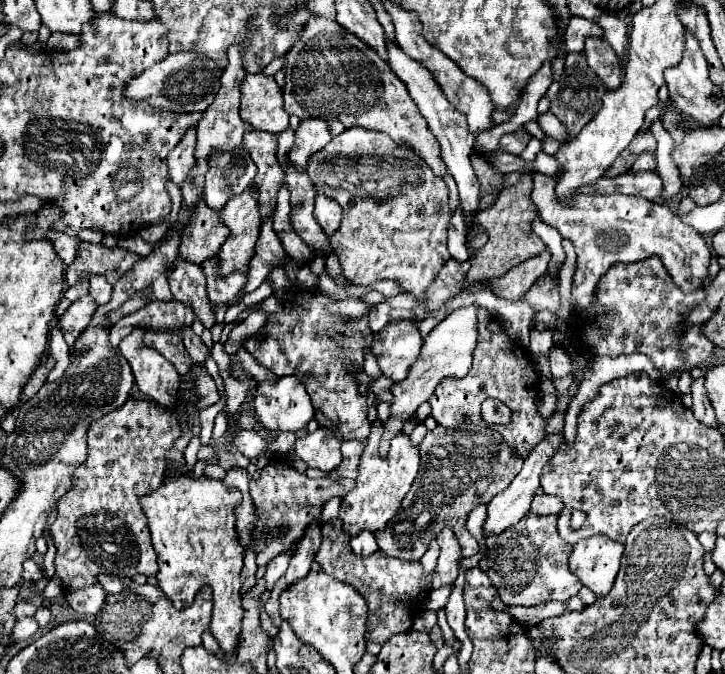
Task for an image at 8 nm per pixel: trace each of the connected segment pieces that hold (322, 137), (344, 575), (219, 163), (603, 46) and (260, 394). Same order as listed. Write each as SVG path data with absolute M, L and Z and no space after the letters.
M306 118L296 128L296 140L290 150L290 160L294 160L296 168L306 168L310 154L322 150L330 142L330 126L322 118Z
M330 520L322 526L322 546L314 560L320 564L322 572L332 574L338 580L354 586L364 596L364 600L368 602L366 650L370 654L378 654L386 638L412 630L412 610L418 606L418 600L432 590L430 576L424 576L420 562L404 562L398 558L382 556L380 550L366 558L352 554L350 544L346 540L344 544L340 544L340 534L332 536L332 522L340 520Z
M238 148L226 154L214 154L210 158L210 170L206 174L206 204L212 210L222 210L226 202L250 188L256 176L256 166L248 154Z
M588 36L584 52L588 58L588 66L600 76L600 80L610 88L616 88L622 80L622 64L612 46L606 40Z
M284 376L278 382L262 382L254 396L258 422L268 430L302 430L314 418L314 406L302 382Z

